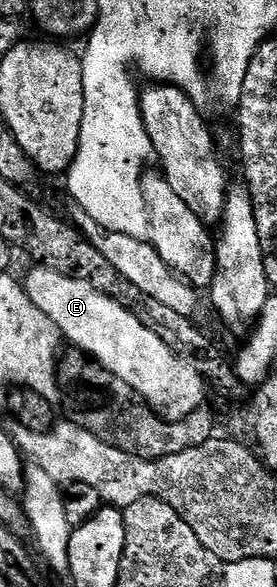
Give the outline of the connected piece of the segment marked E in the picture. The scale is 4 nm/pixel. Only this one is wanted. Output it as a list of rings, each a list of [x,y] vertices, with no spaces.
[[[35,265],[31,269],[25,278],[29,301],[33,301],[49,321],[53,321],[60,336],[66,342],[68,339],[72,348],[86,353],[109,369],[109,373],[121,377],[125,385],[132,387],[165,419],[184,419],[189,413],[200,410],[204,404],[205,380],[192,366],[181,361],[152,330],[145,329],[130,309],[123,308],[85,281],[77,281],[43,266]]]

